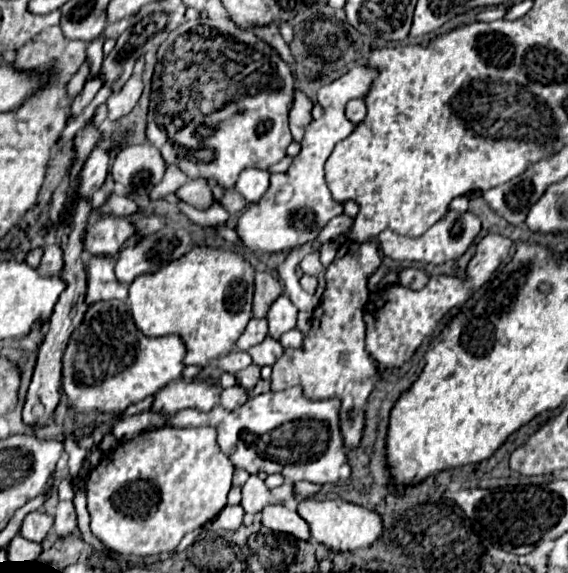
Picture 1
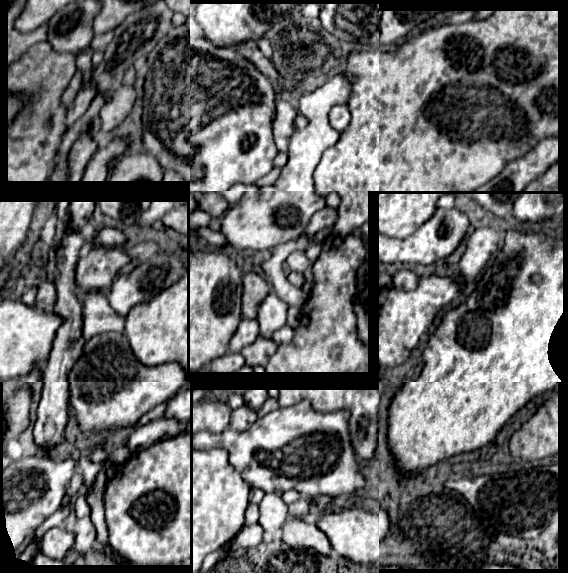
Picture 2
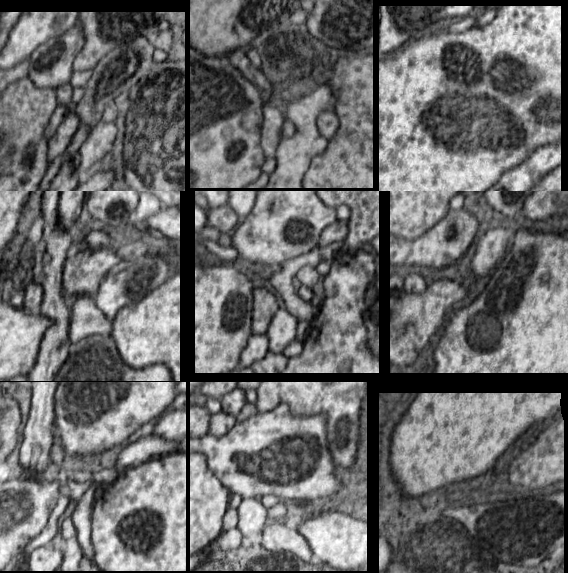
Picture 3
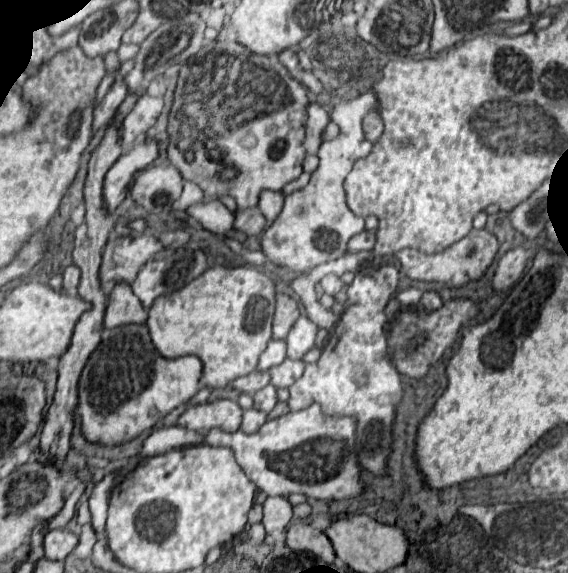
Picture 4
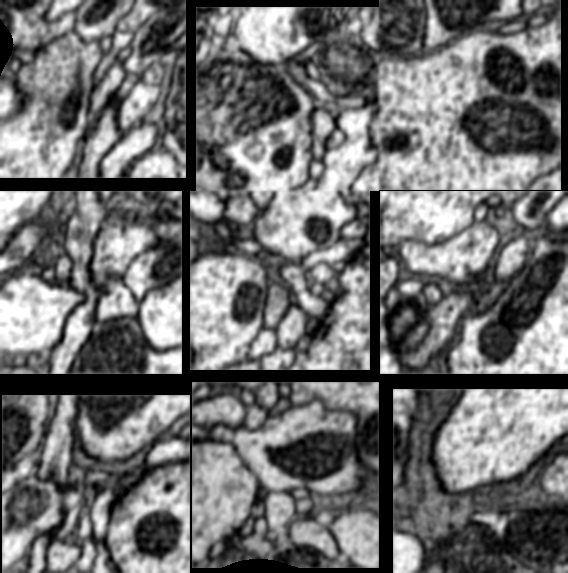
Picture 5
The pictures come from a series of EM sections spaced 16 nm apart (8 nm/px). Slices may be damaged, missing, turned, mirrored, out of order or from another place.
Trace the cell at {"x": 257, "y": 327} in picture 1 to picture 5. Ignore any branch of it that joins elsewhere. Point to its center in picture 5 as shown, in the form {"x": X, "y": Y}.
{"x": 267, "y": 342}

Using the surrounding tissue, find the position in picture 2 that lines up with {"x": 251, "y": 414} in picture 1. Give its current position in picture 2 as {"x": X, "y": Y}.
{"x": 262, "y": 431}

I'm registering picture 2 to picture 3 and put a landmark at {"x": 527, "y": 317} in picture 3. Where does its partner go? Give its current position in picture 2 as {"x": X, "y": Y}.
{"x": 517, "y": 316}

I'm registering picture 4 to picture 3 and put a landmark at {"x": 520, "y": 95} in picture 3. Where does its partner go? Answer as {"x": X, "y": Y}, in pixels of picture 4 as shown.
{"x": 567, "y": 103}

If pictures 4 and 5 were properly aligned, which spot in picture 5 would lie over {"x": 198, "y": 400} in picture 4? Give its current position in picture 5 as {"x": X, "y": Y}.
{"x": 201, "y": 395}

